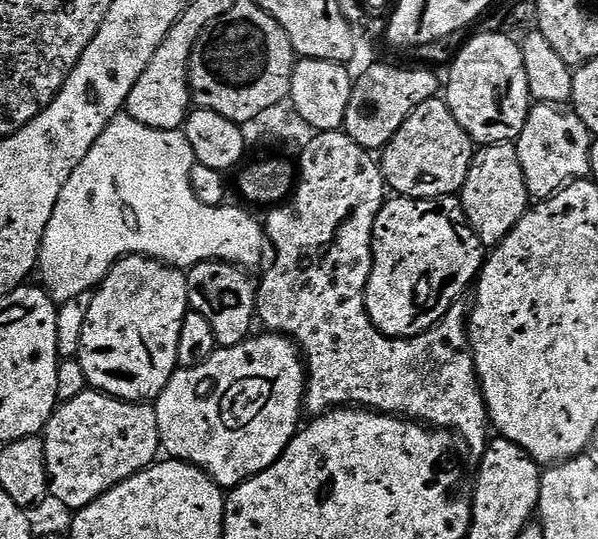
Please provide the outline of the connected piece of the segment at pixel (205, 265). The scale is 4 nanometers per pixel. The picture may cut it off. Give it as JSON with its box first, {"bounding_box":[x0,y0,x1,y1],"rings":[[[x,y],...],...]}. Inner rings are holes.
{"bounding_box":[185,261,257,349],"rings":[[[204,261],[192,265],[185,273],[189,308],[192,312],[203,315],[207,323],[211,323],[211,331],[215,331],[215,339],[222,349],[230,349],[249,340],[254,332],[257,290],[254,282],[249,282],[248,276],[250,274],[244,268],[230,265],[227,261]]]}

